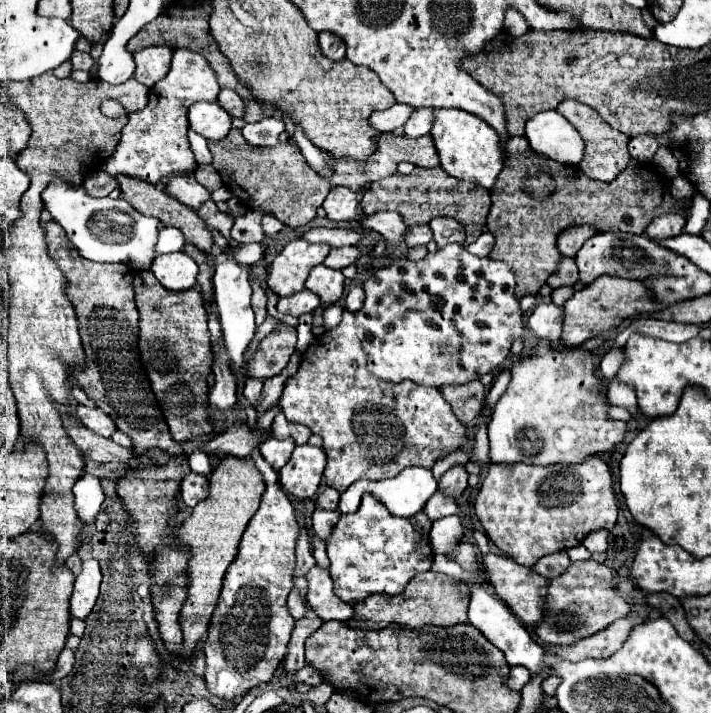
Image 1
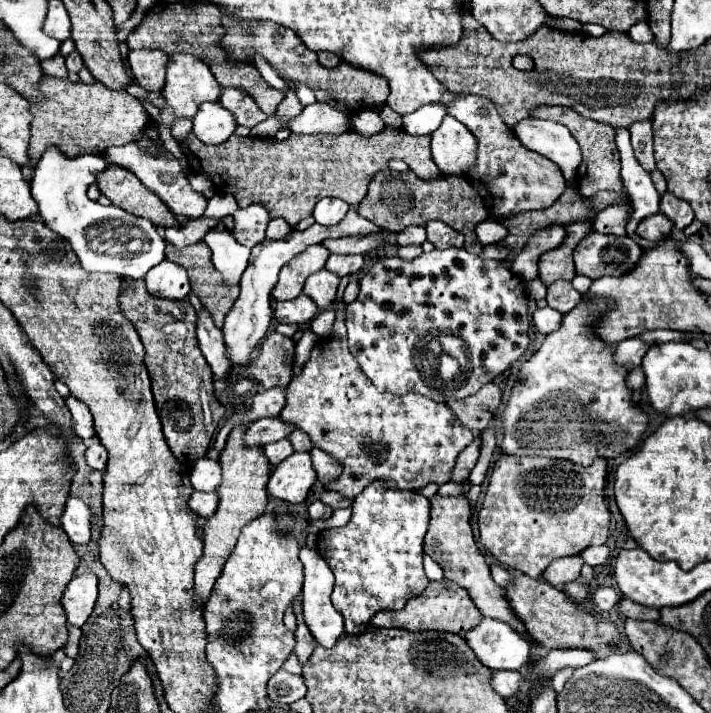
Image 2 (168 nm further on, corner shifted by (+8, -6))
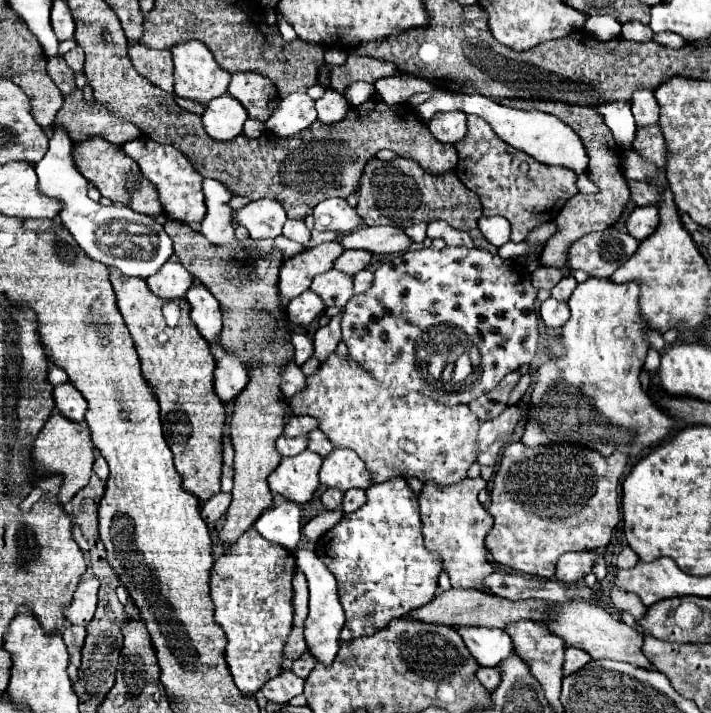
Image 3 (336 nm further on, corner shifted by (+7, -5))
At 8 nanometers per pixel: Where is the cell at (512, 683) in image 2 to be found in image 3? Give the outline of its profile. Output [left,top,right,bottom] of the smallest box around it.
[476,668,502,690]

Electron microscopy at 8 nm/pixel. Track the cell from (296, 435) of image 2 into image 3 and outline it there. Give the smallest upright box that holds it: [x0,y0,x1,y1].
[308,430,334,458]

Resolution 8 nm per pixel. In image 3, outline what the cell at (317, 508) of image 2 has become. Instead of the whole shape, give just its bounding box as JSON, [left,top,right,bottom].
[322,488,344,510]

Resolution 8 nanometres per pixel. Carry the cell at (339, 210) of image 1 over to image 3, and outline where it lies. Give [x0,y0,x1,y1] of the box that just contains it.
[314,198,358,232]

